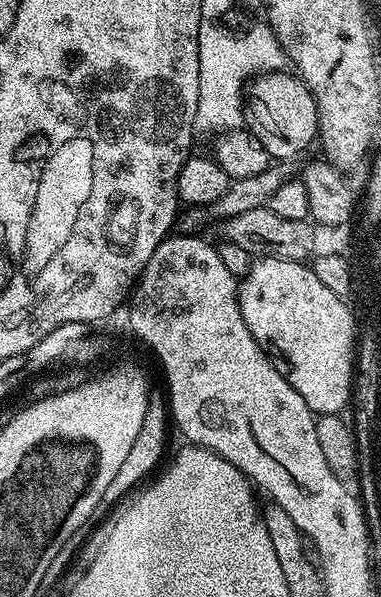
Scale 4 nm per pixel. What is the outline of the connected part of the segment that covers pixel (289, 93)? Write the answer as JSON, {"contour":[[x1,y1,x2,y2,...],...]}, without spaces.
{"contour":[[288,70,266,71,258,74,247,87,247,123,252,134,261,140,263,149,274,159,289,159,309,146,314,146,317,134,317,102,305,82]]}

